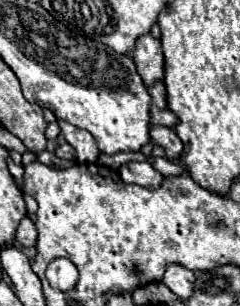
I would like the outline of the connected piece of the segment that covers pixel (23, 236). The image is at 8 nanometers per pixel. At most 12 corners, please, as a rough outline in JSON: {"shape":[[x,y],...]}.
{"shape":[[24,216],[16,230],[20,246],[34,246],[36,232],[34,222]]}

